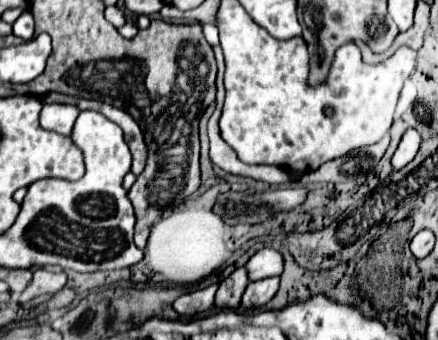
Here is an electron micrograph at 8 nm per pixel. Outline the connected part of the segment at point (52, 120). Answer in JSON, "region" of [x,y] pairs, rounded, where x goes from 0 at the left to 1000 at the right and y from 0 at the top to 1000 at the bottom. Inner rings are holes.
{"region":[[[151,303],[100,309],[96,332],[91,332],[91,368],[110,385],[160,397],[178,332],[183,332],[183,321],[174,309],[151,309]]]}

